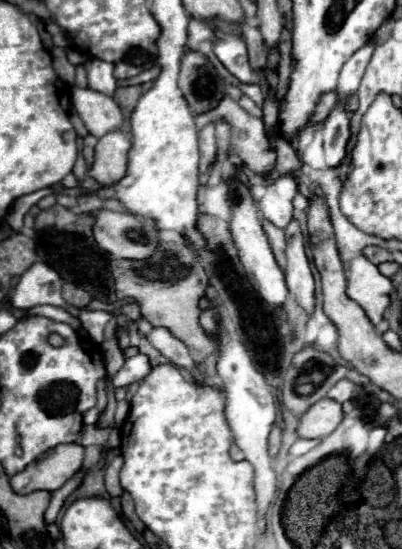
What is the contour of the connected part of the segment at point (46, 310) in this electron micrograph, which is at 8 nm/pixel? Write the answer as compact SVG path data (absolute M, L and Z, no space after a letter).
M34 306L34 308L30 308L26 312L26 316L48 316L52 320L56 320L56 322L68 322L68 324L72 324L76 332L82 330L82 326L80 326L80 322L76 318L72 318L68 312L64 312L64 310L56 308L56 306Z

